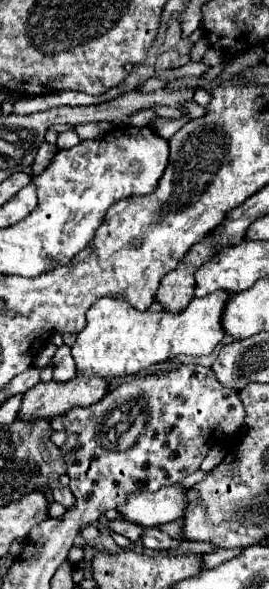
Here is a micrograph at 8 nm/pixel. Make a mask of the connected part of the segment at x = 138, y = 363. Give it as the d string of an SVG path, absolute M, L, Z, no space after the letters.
M213 293L201 299L193 299L189 307L177 315L167 311L137 311L121 303L121 299L99 299L87 311L87 327L77 335L71 355L75 359L77 375L103 377L111 381L113 377L135 375L151 365L171 361L177 355L201 357L209 355L223 339L221 331L221 311L229 293Z

